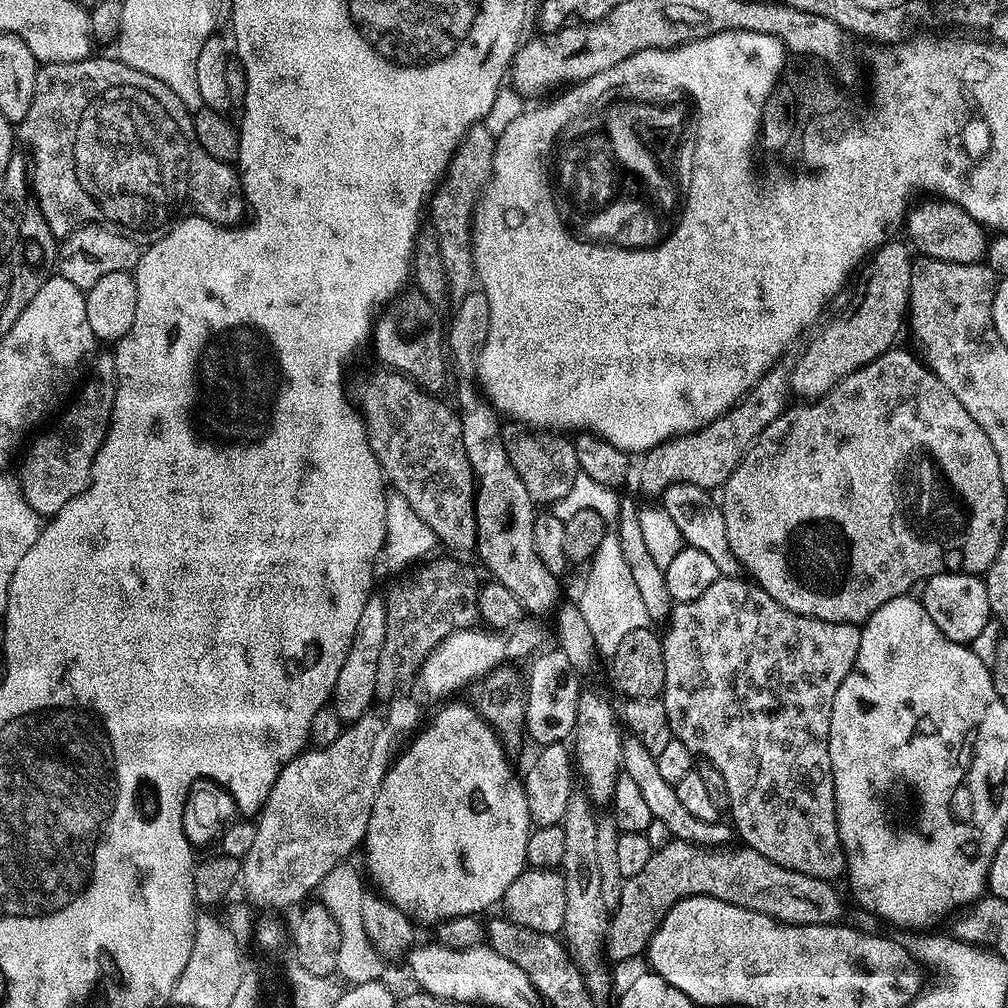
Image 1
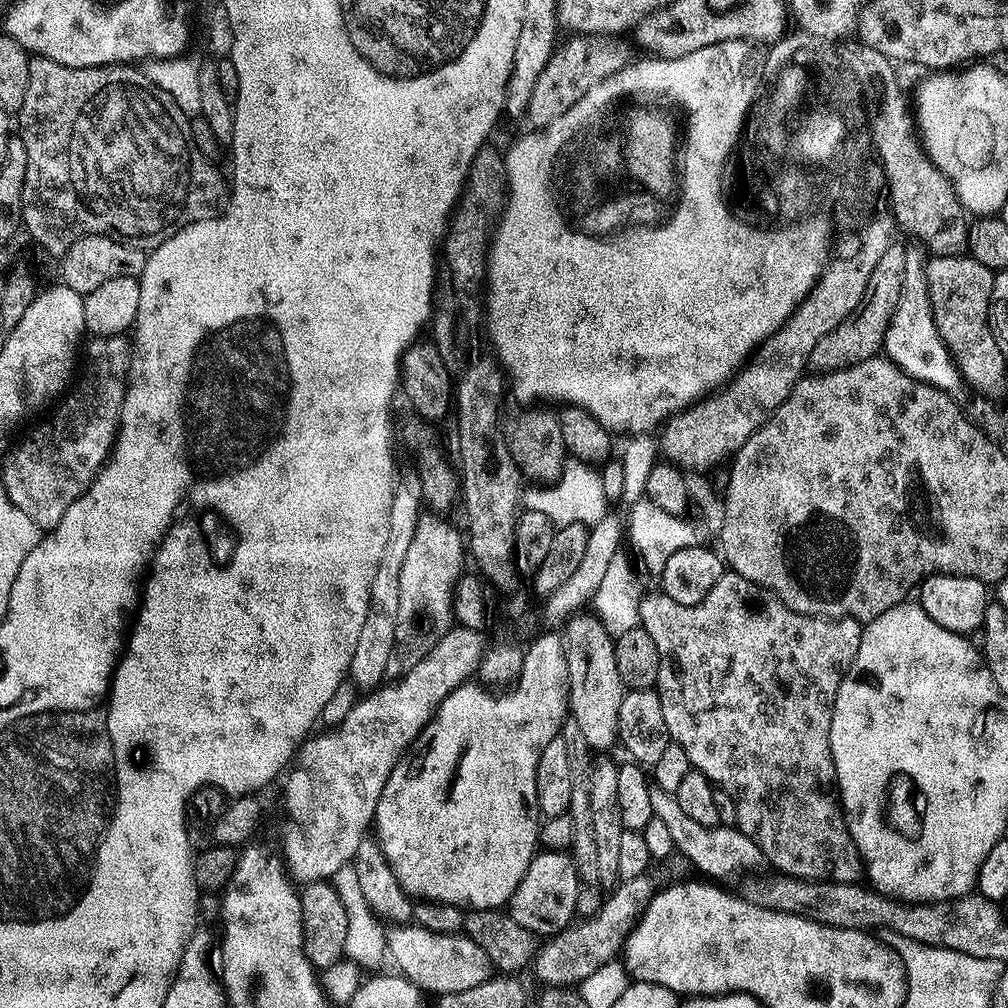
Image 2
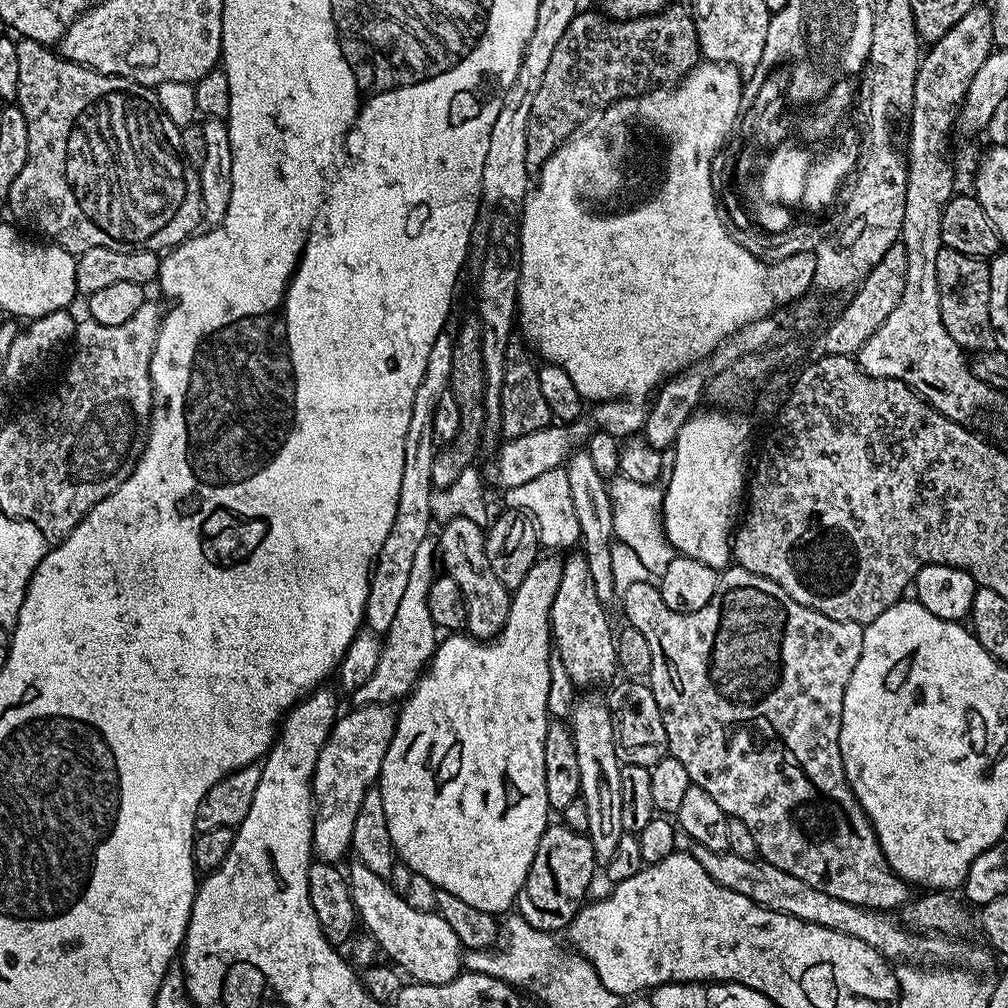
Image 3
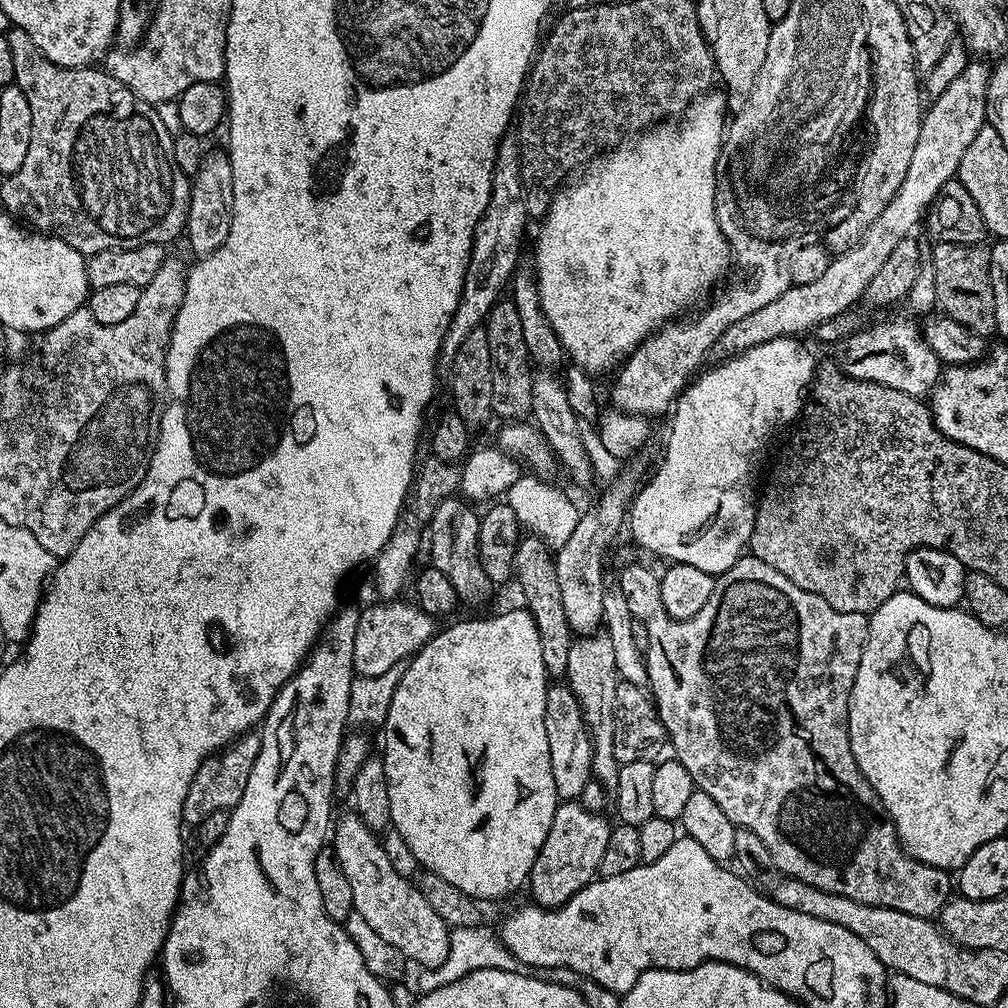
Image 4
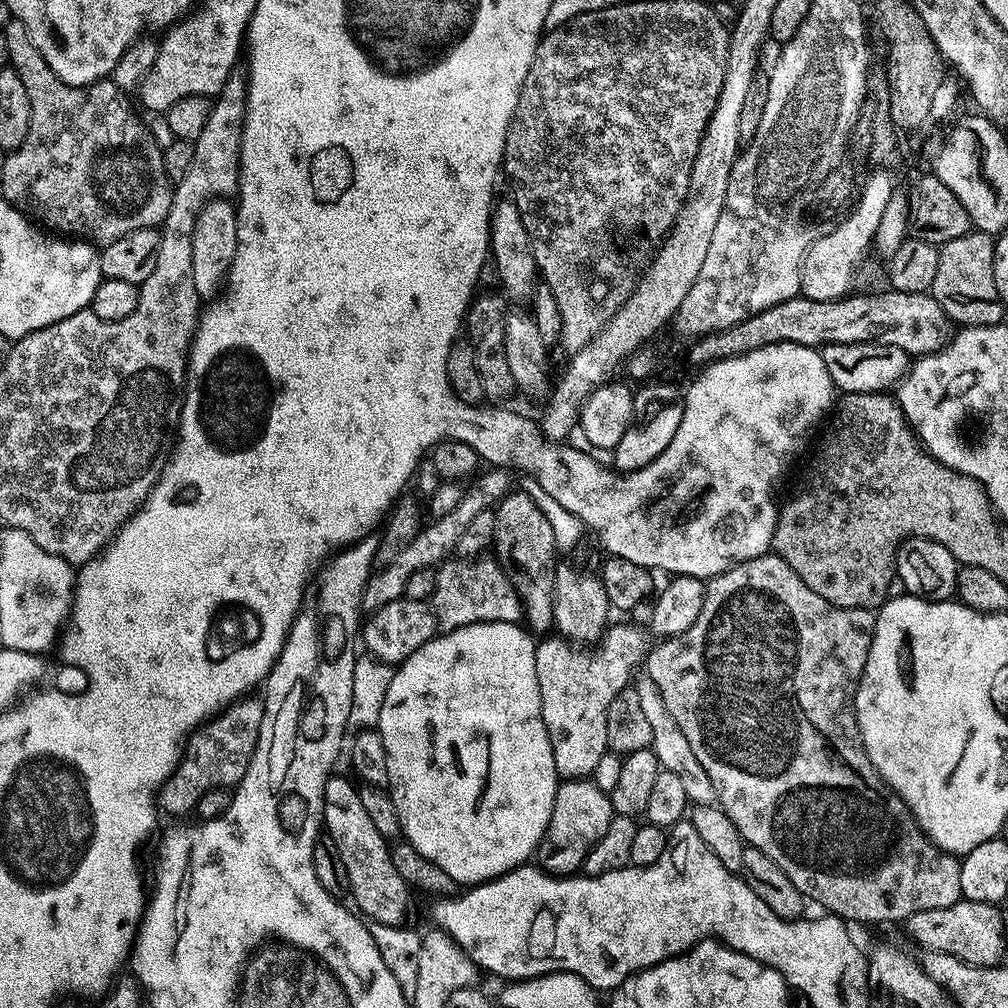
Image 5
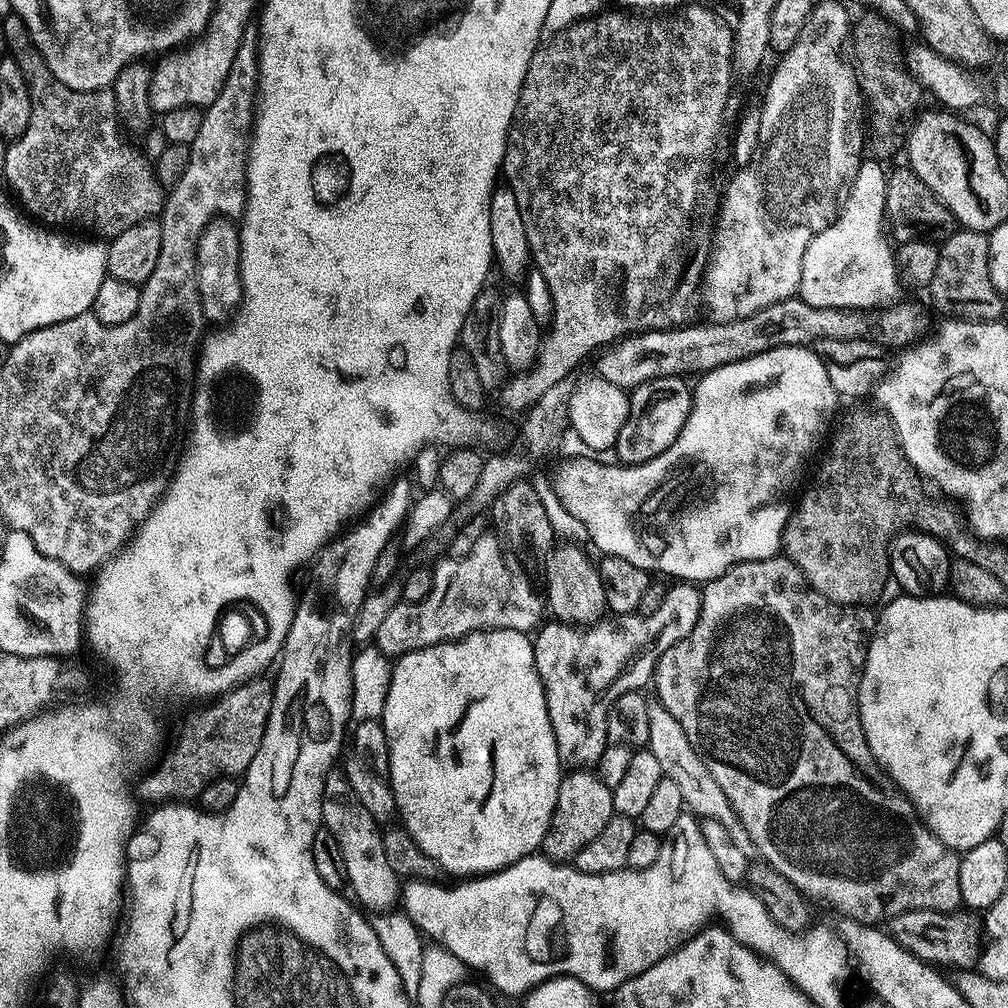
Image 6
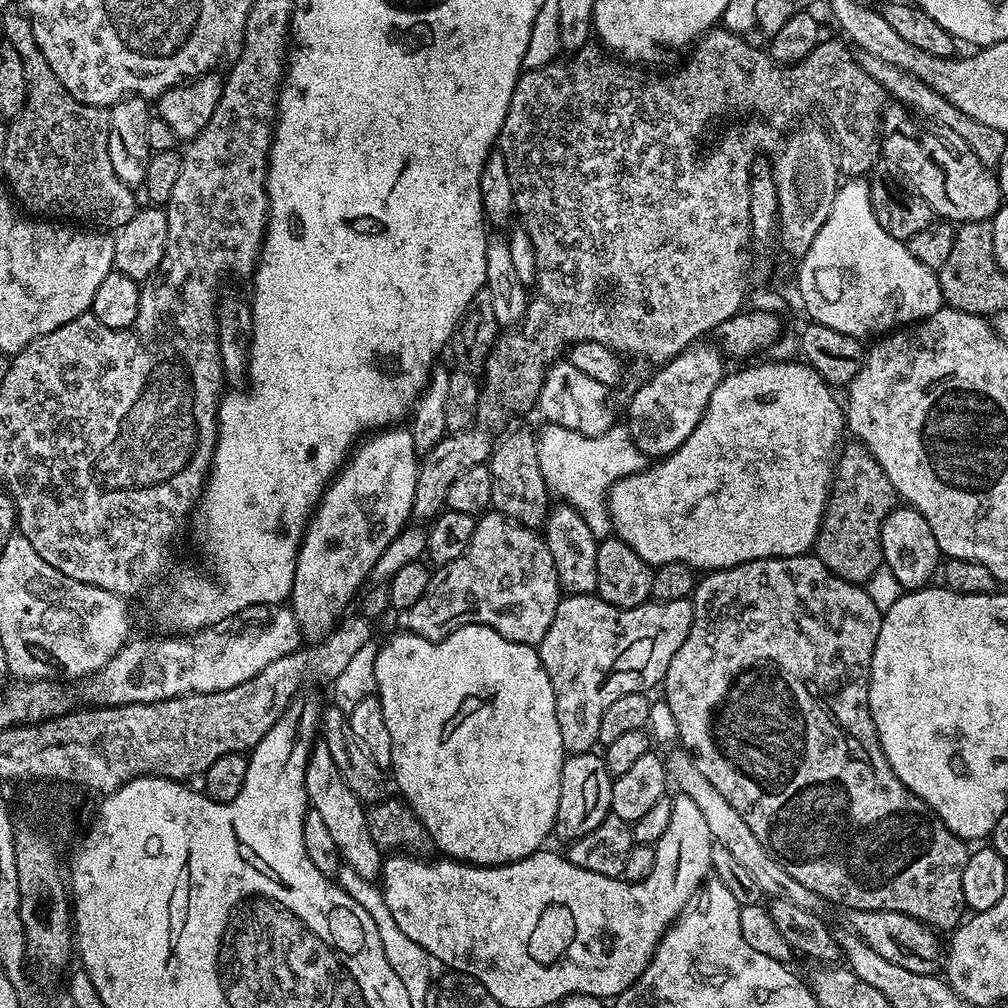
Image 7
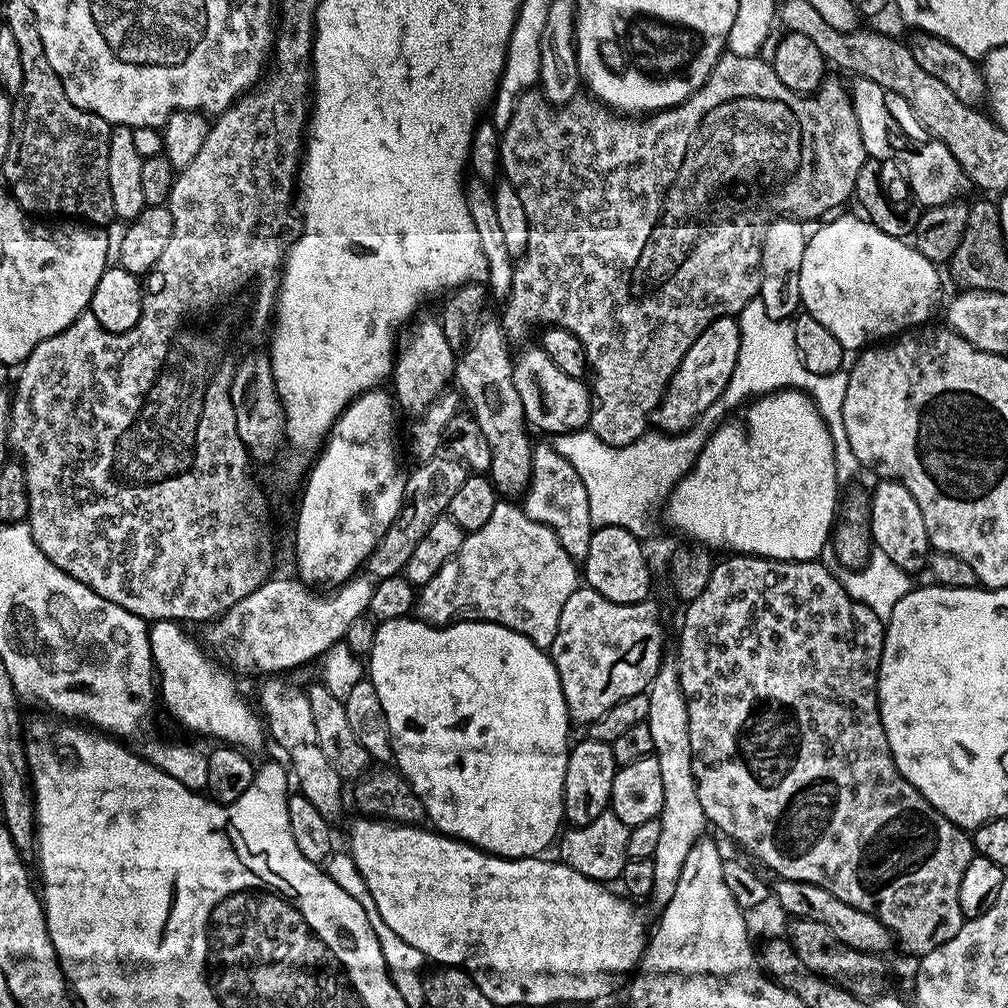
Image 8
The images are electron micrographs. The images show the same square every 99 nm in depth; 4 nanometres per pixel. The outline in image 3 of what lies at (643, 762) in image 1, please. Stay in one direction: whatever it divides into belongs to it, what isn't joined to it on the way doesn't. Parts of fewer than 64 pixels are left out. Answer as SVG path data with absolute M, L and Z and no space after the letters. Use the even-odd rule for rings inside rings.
M697 846L691 849L691 854L700 863L702 870L706 870L706 874L710 874L710 878L714 878L714 882L726 886L726 890L734 890L734 894L746 894L746 898L750 898L766 910L774 910L778 914L793 916L802 922L810 922L818 926L826 926L830 930L838 930L842 934L850 934L850 938L858 938L862 942L866 942L866 946L874 946L874 950L878 950L878 954L882 954L889 962L924 962L920 960L929 960L929 965L932 966L963 966L980 974L984 974L984 971L992 964L993 953L987 947L984 947L985 949L975 948L972 944L964 944L968 942L960 938L914 932L911 928L904 927L899 919L892 917L891 920L888 917L891 915L887 911L863 908L850 902L842 902L842 898L830 898L830 894L822 894L822 890L814 890L814 886L802 882L802 878L794 878L794 874L786 874L786 870L778 870L778 866L768 864L765 860L739 857L732 851L718 853Z

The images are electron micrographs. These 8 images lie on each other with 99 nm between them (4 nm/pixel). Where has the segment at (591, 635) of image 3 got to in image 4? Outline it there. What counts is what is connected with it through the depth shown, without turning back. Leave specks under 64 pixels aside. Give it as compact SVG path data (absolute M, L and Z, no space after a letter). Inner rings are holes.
M645 455L633 457L624 467L621 467L617 482L609 483L604 488L605 492L601 494L600 501L593 506L589 512L585 511L581 515L578 526L570 534L566 542L562 542L560 548L555 549L556 569L558 570L558 590L562 594L562 610L566 612L566 622L572 627L573 633L580 636L591 636L603 625L602 618L602 590L604 589L604 574L606 565L604 565L604 555L608 552L608 547L612 544L612 539L620 532L620 527L625 527L626 513L629 511L633 497L636 495L637 484L648 472L646 470L648 462Z

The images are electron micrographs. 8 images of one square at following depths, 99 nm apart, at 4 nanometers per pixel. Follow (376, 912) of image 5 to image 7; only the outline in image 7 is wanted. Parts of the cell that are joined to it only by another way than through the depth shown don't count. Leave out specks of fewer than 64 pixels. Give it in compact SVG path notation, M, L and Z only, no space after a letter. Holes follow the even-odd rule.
M322 742L312 745L312 755L308 757L308 764L303 774L306 776L305 796L311 811L322 817L325 826L332 837L334 846L338 846L340 859L355 873L362 874L362 878L375 881L382 872L382 853L380 847L370 838L370 830L366 826L366 805L342 782L342 774L338 766L334 766L334 758L330 758L330 750Z

